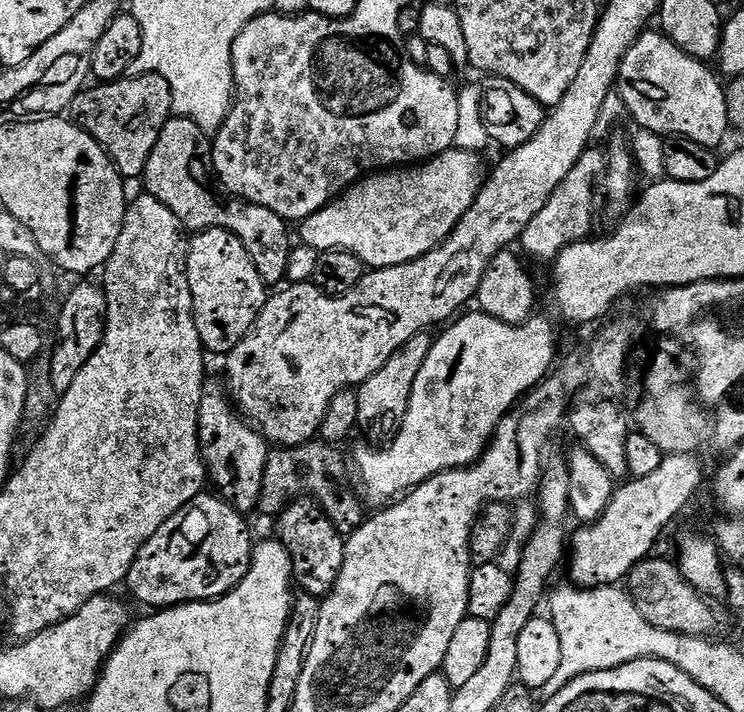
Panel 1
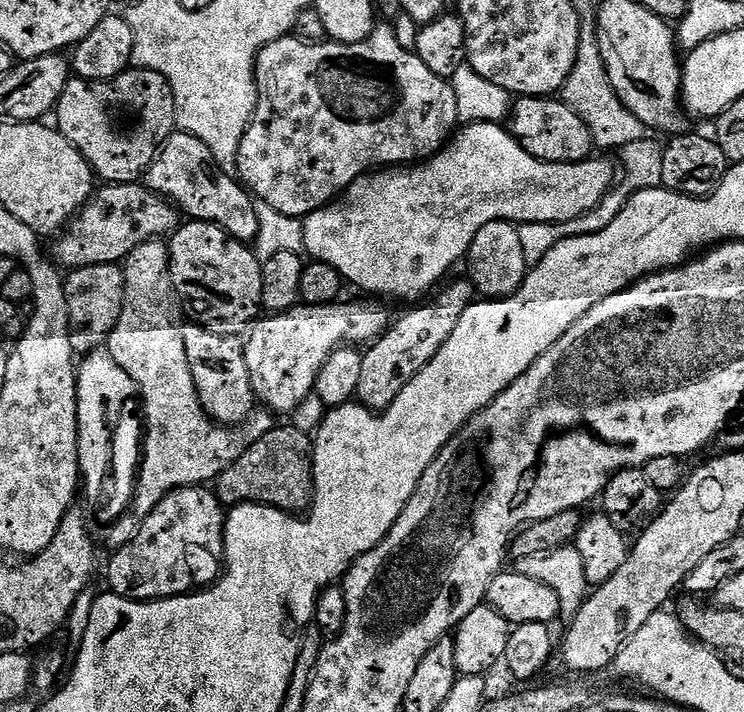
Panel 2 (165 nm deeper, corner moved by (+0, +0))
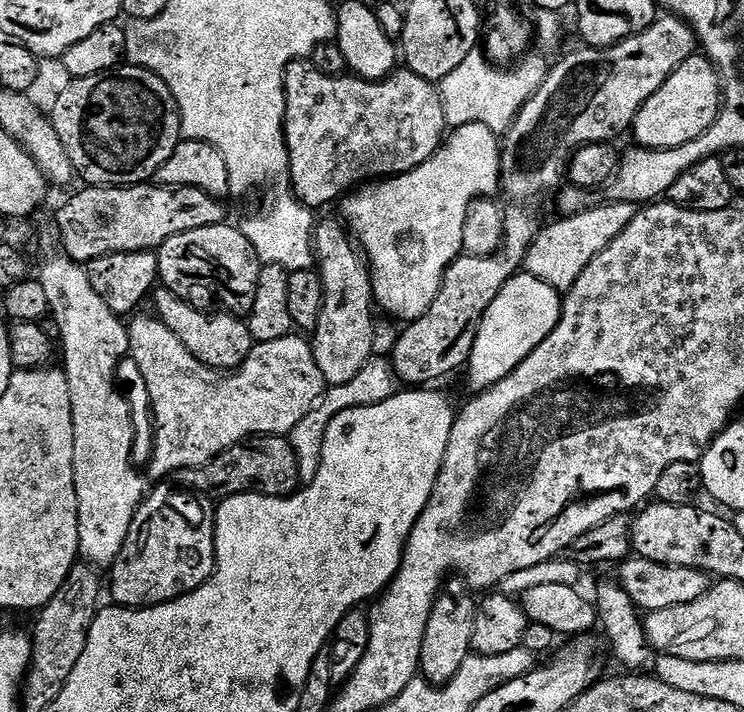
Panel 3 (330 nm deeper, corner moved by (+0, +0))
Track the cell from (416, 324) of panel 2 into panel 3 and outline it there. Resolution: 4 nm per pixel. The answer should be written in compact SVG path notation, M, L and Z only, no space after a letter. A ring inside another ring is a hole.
M661 15L646 30L634 34L608 48L589 48L580 46L577 52L564 56L553 63L548 70L546 82L522 106L522 110L514 118L508 131L503 133L500 150L500 171L502 173L502 192L508 195L509 204L504 209L504 242L500 251L494 256L470 256L461 254L446 270L442 278L442 286L426 314L422 318L411 321L408 328L396 340L396 345L390 351L390 359L397 376L408 386L428 386L431 380L440 380L451 372L465 367L472 353L474 338L480 329L486 310L490 310L490 302L498 298L502 286L512 276L523 269L526 250L534 242L540 232L540 204L536 196L548 196L557 191L565 183L568 174L568 164L576 149L585 148L587 144L606 144L615 141L615 136L627 133L632 127L636 112L655 92L686 62L686 58L697 55L698 37L691 24L679 16Z

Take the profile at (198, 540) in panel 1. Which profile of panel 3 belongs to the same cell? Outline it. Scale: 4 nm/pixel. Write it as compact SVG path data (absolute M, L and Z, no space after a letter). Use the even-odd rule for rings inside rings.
M160 482L155 485L156 489L147 493L146 499L136 512L134 522L130 526L130 534L126 534L126 542L122 542L122 550L118 558L110 565L112 572L112 596L117 605L122 608L150 608L153 604L165 604L168 600L177 600L180 596L186 595L187 592L193 592L195 588L201 588L216 571L216 517L214 515L213 505L206 502L205 497L199 492L194 492L190 488L177 486L172 482Z

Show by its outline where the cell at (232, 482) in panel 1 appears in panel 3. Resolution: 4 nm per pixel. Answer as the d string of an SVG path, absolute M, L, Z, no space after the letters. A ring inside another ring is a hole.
M163 286L155 289L155 300L155 315L166 326L170 326L174 334L178 334L182 346L186 346L186 350L190 350L190 354L194 354L198 362L221 370L244 367L246 358L252 352L254 341L247 323L241 317L219 310L211 312L203 308L195 308L193 304L187 304L181 296L176 296Z

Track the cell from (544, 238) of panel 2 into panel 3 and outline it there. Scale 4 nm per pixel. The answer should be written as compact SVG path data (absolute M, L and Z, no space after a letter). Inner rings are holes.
M597 203L576 216L556 218L553 224L545 223L534 238L530 250L526 250L523 271L546 282L546 286L555 288L561 294L571 290L574 282L578 282L578 278L586 270L586 266L590 266L593 258L602 254L602 250L606 250L606 246L610 246L610 242L614 242L614 238L622 234L622 230L638 211L635 204L603 203Z

